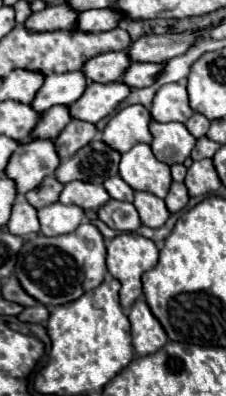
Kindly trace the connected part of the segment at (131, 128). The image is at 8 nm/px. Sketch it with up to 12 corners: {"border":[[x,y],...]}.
{"border":[[144,105],[118,111],[102,139],[126,153],[150,143],[150,111]]}

